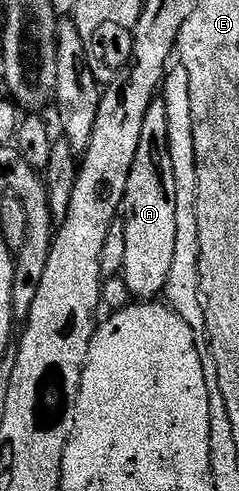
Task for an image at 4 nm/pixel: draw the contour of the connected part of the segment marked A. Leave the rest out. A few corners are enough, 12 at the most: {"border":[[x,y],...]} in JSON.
{"border":[[154,100],[126,180],[122,279],[163,295],[178,256],[170,113]]}

